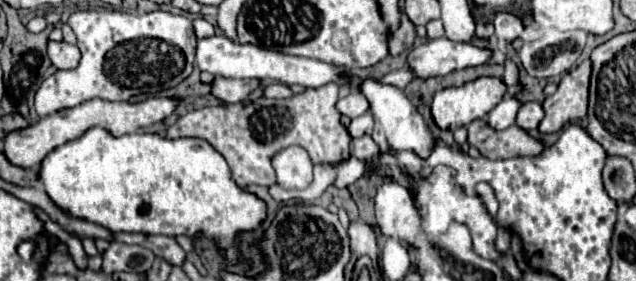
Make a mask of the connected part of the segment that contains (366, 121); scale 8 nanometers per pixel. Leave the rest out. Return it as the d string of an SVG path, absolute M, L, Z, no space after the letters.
M370 112L358 116L358 118L352 118L350 126L348 126L348 132L352 138L360 138L364 134L372 134L372 126L374 126L374 116Z

